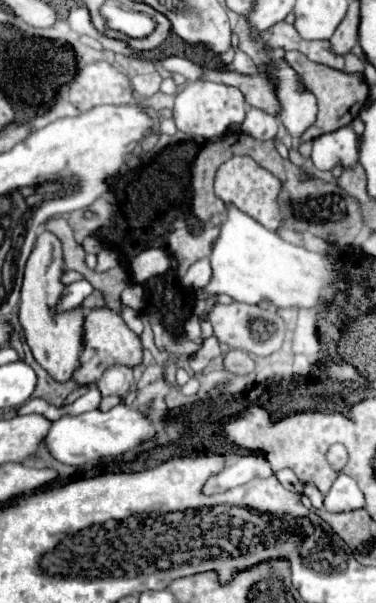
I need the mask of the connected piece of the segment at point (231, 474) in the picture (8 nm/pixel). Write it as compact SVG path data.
M248 452L240 456L236 464L228 466L222 474L210 478L210 482L206 482L206 494L216 494L218 490L246 484L252 478L268 478L270 474L270 464L262 452Z

